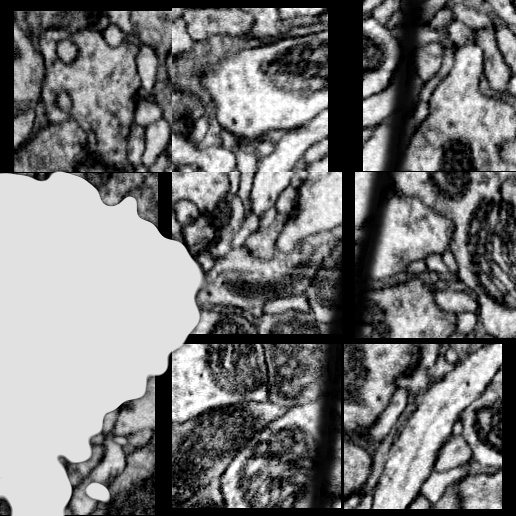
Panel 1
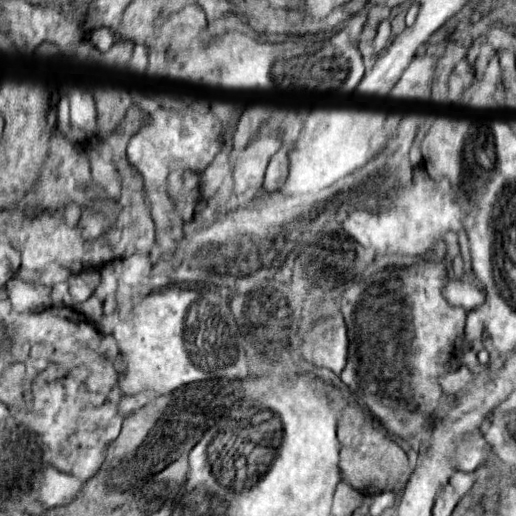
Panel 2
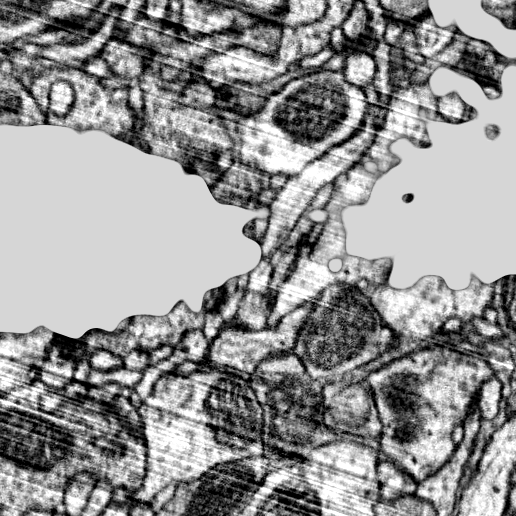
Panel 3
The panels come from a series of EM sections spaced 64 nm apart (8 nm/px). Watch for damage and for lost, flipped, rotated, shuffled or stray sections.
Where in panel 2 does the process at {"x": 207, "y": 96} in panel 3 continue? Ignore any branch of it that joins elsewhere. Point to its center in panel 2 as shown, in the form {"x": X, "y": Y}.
{"x": 177, "y": 32}

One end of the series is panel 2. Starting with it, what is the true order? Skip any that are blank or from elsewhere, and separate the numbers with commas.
2, 1, 3

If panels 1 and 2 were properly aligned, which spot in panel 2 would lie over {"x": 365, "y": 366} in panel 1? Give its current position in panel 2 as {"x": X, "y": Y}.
{"x": 405, "y": 361}

